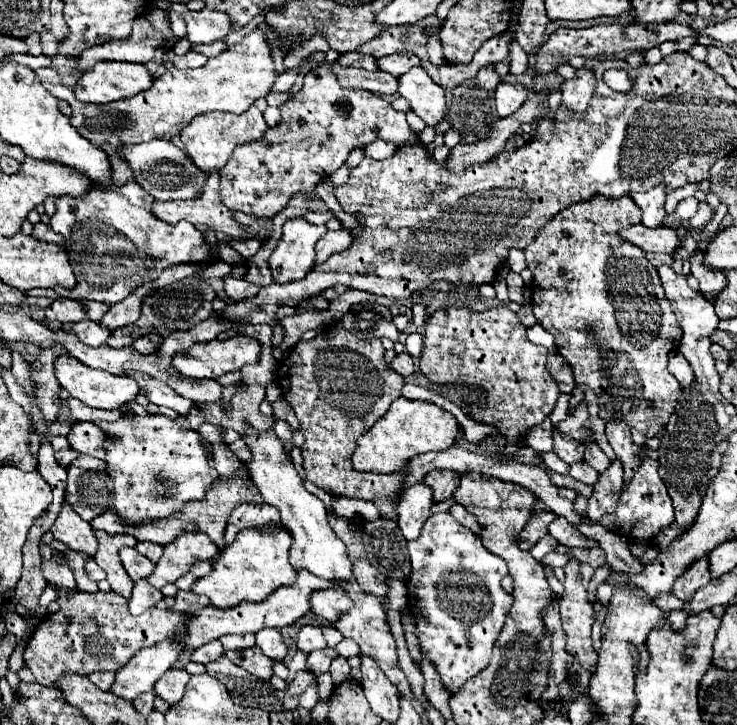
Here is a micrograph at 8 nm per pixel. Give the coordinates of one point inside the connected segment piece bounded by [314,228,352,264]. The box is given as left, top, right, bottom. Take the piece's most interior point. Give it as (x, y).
(332, 242)

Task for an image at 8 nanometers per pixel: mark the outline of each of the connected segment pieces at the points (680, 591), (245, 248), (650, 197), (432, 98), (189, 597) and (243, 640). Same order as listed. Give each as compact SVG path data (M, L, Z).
M698 560L696 564L692 564L676 582L672 588L672 594L676 598L680 598L682 602L690 600L694 596L694 592L702 586L706 586L710 580L710 572L708 572L708 560Z
M250 238L250 240L230 240L230 246L234 250L238 250L248 260L248 258L252 258L258 252L260 240L254 240L254 238Z
M660 184L648 192L634 192L630 196L636 202L636 206L642 210L642 224L648 228L660 228L662 220L666 216L666 212L664 212L664 200L666 200L664 186Z
M414 66L410 72L400 76L398 82L398 94L410 102L410 110L414 110L428 126L434 128L444 120L446 94L422 66Z
M178 590L176 594L176 604L172 606L172 612L184 612L184 614L198 614L204 606L208 606L208 598L206 596L198 596L194 592L184 592L184 590Z
M234 634L234 636L222 636L220 638L224 650L242 650L248 646L254 646L254 634Z

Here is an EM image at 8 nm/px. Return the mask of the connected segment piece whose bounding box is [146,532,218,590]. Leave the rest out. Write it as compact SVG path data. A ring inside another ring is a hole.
M182 534L180 538L164 546L160 562L146 580L160 590L162 586L176 582L180 576L184 576L194 562L212 560L216 554L218 548L208 540L206 534Z

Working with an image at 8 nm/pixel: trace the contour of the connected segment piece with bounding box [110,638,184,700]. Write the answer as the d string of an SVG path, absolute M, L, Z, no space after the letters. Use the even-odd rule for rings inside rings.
M180 638L164 640L154 648L144 648L116 672L116 682L110 692L126 700L134 700L142 692L150 692L156 680L176 664L182 650Z

